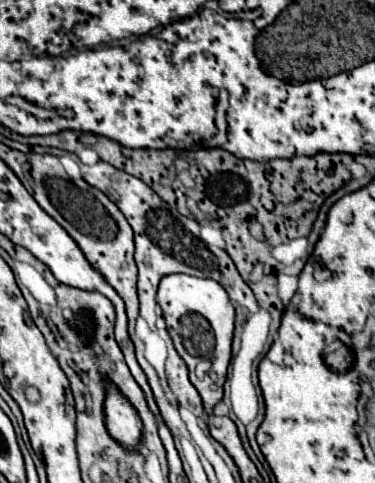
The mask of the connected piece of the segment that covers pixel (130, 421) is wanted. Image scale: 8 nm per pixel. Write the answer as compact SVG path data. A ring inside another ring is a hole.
M109 385L107 401L105 401L105 425L107 431L127 449L139 447L141 441L141 419L133 405L113 387Z

